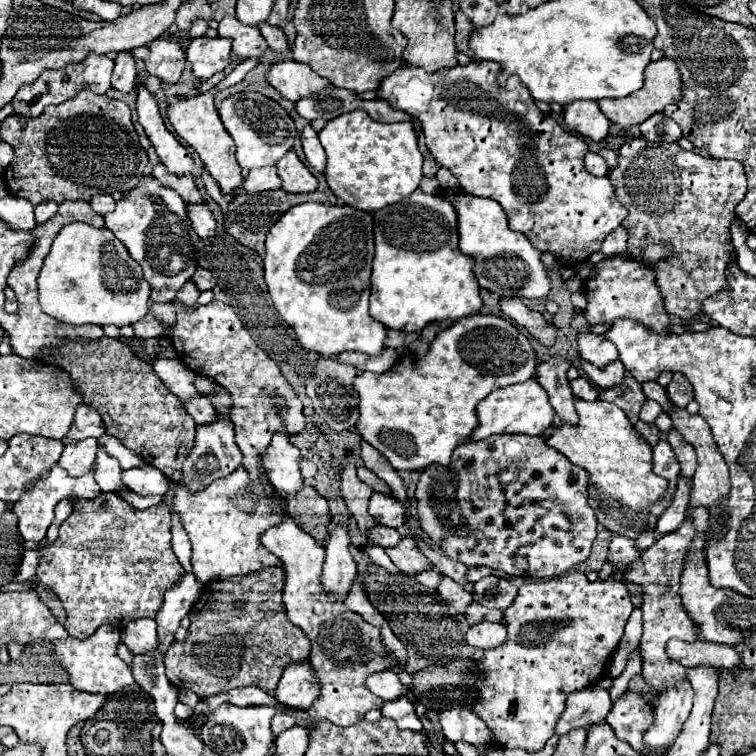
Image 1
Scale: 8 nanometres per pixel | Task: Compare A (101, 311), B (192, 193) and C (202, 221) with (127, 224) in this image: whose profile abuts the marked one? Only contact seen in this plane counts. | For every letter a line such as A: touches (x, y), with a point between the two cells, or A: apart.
A: touches (133, 258)
B: touches (170, 188)
C: touches (191, 224)

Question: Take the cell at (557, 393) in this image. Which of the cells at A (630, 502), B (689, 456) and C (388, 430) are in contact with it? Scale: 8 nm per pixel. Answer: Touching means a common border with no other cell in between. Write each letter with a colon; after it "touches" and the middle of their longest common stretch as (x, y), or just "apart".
A: touches (576, 413)
B: apart
C: touches (536, 368)

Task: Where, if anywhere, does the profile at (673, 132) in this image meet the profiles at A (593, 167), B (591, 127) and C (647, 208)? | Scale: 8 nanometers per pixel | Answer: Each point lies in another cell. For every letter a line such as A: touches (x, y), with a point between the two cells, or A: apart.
A: apart
B: apart
C: touches (657, 142)

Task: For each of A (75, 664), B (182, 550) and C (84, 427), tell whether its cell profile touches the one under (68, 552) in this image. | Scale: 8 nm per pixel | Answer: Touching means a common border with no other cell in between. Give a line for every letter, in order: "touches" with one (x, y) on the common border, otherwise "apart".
A: touches (103, 625)
B: touches (172, 546)
C: apart

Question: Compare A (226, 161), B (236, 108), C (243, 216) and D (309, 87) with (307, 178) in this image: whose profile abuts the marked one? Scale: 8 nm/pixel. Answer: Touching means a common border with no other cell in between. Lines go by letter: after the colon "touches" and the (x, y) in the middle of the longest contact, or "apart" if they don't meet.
A: apart
B: touches (282, 156)
C: touches (298, 192)
D: apart

